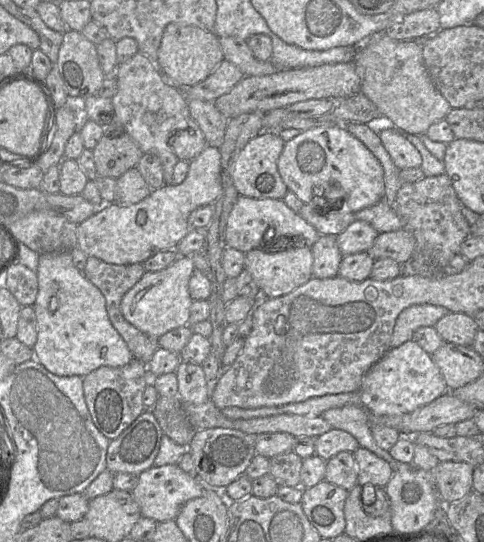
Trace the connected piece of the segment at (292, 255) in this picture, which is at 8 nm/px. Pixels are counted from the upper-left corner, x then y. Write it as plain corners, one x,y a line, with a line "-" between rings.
295,240
277,241
268,247
264,246
245,253
245,270
260,287
261,298
277,298
294,291
312,278
312,266
311,247
299,245

